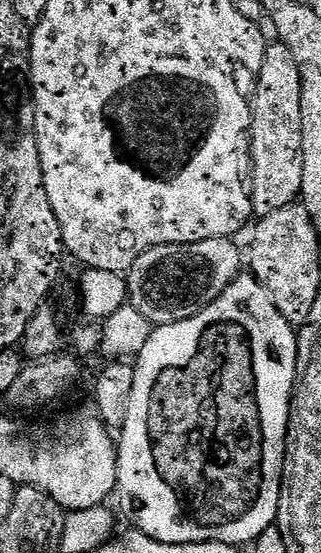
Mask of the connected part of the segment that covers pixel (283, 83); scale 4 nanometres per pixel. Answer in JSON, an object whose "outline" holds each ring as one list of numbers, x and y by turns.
{"outline":[[281,42,267,43,264,62,260,66,258,83,250,109,250,197,255,213,276,212,285,209,302,195,302,79,292,50]]}

